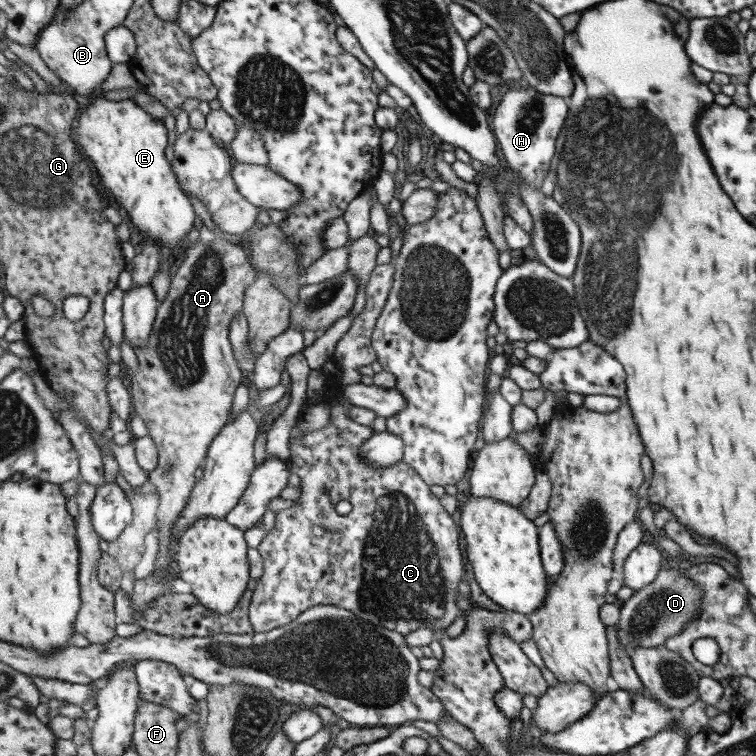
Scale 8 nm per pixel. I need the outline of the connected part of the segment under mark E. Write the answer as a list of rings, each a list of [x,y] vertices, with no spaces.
[[[96,93],[77,120],[77,142],[97,165],[104,186],[113,193],[113,200],[127,212],[127,218],[137,228],[143,240],[153,237],[167,252],[188,236],[195,226],[195,210],[183,192],[167,160],[167,146],[172,146],[172,134],[133,99],[113,102]]]

